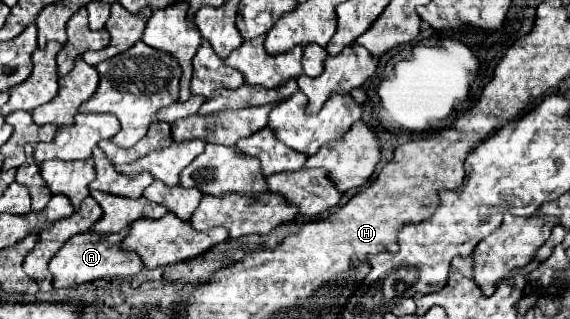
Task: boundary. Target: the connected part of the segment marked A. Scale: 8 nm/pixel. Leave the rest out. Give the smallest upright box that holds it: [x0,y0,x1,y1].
[49,229,141,289]

